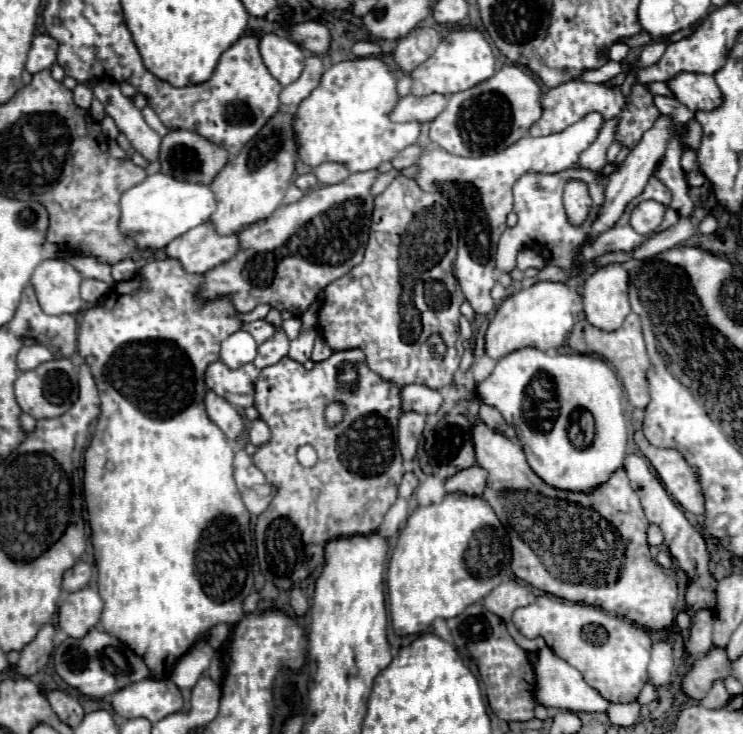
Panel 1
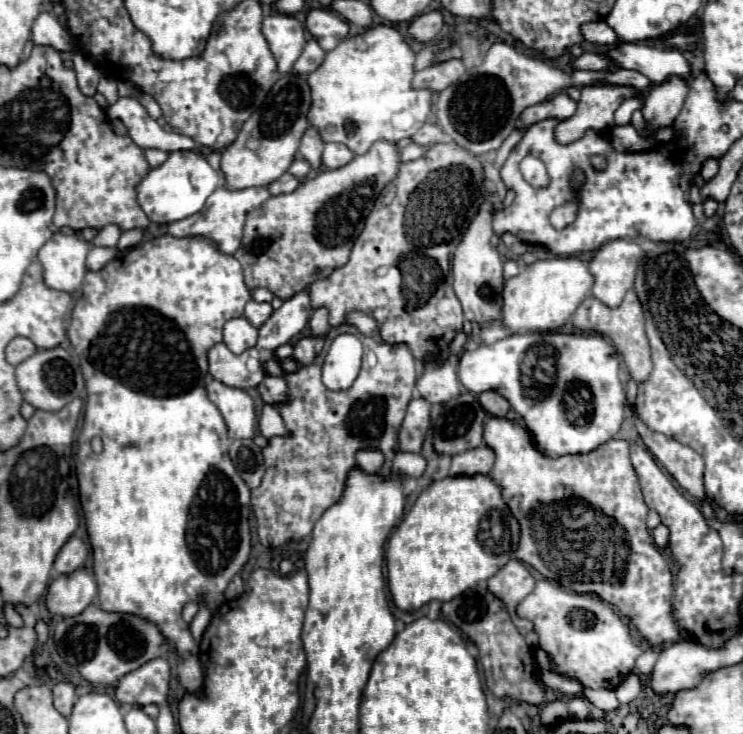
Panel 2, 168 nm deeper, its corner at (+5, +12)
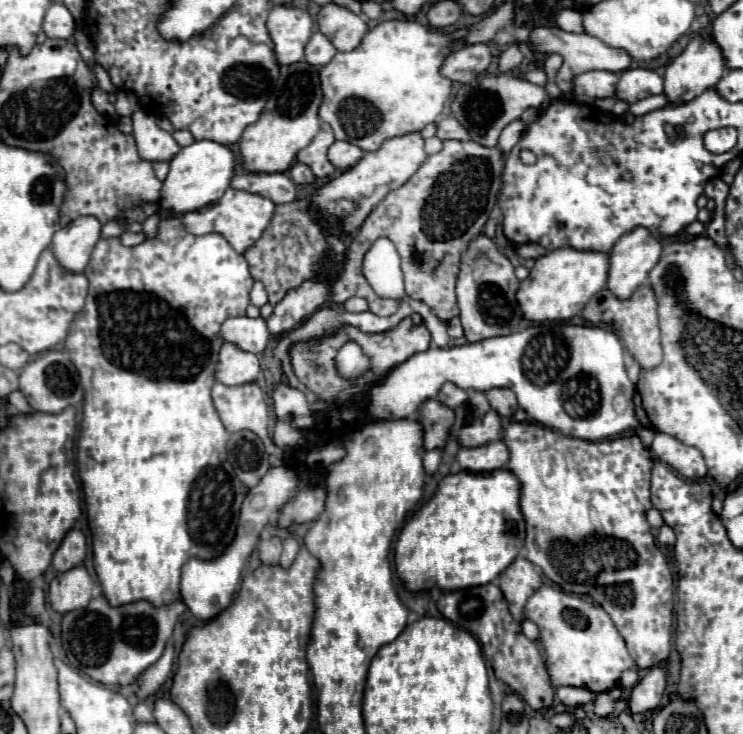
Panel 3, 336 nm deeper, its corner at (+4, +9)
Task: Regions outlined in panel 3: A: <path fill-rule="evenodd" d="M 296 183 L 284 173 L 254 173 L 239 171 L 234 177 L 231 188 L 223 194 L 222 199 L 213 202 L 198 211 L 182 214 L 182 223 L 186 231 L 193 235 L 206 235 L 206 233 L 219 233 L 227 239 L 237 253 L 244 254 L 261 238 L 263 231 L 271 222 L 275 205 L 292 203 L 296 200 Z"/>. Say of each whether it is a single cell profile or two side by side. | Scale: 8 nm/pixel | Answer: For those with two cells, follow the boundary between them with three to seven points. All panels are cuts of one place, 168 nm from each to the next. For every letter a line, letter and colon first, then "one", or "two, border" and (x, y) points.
A: two, border (231, 188), (239, 188), (260, 194), (268, 198), (274, 205)

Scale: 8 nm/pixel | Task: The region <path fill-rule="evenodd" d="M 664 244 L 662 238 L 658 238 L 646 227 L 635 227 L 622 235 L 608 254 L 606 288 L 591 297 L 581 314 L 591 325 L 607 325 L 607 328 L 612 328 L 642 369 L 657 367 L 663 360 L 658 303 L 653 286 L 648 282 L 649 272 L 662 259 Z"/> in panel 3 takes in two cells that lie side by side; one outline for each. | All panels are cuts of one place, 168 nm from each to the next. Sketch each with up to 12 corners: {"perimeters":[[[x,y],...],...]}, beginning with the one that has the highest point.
{"perimeters":[[[646,227],[608,254],[606,288],[629,299],[648,284],[665,241]],[[651,284],[625,300],[609,288],[581,316],[612,328],[642,369],[661,364]]]}

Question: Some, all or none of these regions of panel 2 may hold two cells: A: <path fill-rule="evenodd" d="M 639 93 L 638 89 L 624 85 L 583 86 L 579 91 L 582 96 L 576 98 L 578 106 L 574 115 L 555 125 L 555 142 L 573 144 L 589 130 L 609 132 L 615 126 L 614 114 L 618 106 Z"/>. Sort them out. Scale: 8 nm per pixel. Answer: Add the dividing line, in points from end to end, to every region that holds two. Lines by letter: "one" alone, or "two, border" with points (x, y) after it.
A: one

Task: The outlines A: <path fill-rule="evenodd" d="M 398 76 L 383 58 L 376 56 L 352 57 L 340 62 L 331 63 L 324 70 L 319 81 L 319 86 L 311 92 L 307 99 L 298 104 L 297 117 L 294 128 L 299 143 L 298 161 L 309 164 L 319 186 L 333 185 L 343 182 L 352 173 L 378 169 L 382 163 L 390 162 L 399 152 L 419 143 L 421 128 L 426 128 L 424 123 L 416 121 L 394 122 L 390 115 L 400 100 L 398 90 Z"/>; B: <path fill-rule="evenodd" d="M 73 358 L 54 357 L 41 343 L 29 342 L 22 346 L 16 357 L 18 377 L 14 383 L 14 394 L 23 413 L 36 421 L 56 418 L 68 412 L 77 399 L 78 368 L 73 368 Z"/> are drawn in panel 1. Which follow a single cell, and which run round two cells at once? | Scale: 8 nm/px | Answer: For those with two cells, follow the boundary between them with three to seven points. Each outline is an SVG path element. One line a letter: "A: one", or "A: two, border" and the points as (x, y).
A: two, border (311, 168), (323, 162), (338, 162), (342, 163), (352, 172)
B: two, border (54, 358), (41, 363), (37, 367), (19, 372)

